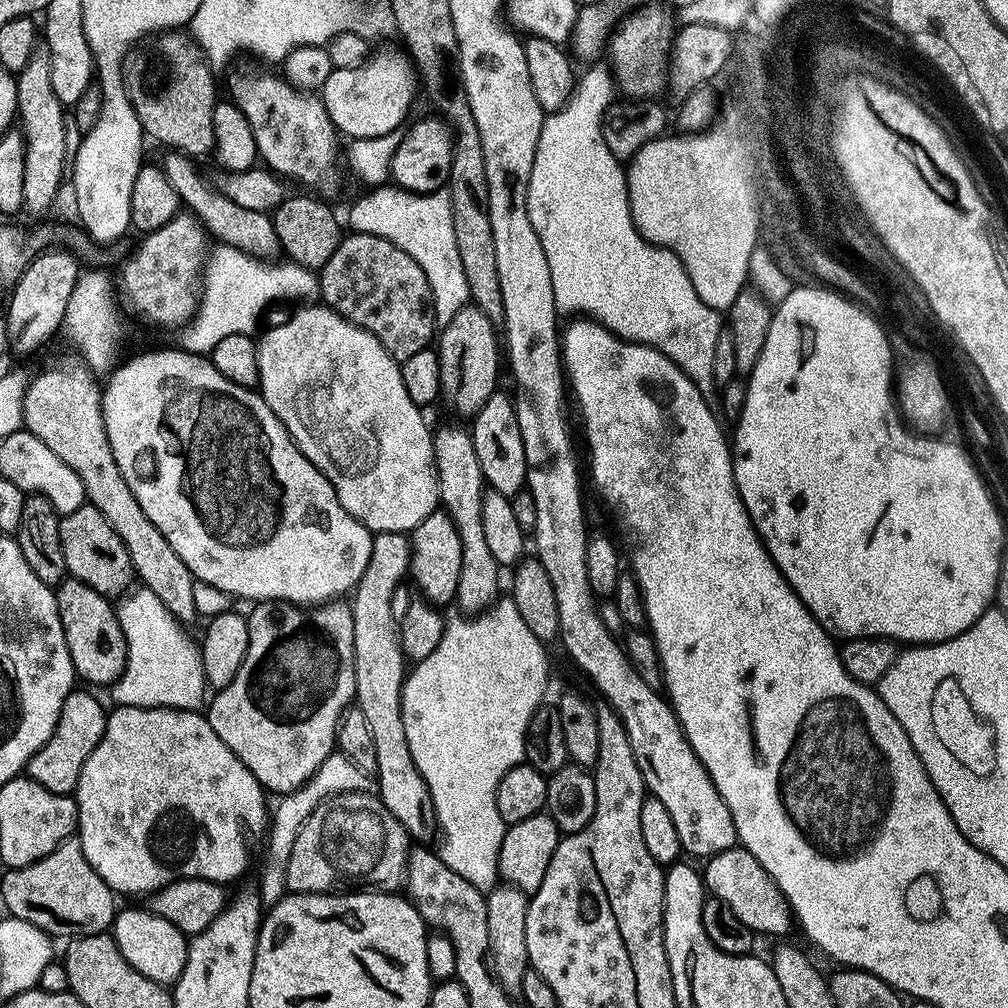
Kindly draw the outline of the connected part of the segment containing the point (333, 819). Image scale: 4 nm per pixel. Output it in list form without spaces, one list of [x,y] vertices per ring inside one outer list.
[[[371,791],[342,792],[321,800],[300,828],[286,866],[286,888],[293,892],[380,890],[395,893],[405,883],[410,837],[398,818]]]

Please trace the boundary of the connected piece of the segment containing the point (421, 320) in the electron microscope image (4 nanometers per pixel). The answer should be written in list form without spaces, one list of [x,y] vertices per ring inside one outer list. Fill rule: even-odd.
[[[365,232],[345,235],[338,250],[330,254],[330,262],[319,269],[318,279],[319,299],[354,326],[374,334],[397,362],[433,343],[438,325],[432,313],[430,282],[426,282],[422,266],[394,242]]]

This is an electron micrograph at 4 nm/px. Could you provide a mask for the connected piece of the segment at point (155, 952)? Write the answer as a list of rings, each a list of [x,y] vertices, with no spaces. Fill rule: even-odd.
[[[128,908],[117,911],[112,922],[110,935],[116,939],[118,950],[134,970],[146,974],[154,982],[168,986],[176,981],[186,966],[188,940],[183,932],[178,930],[166,918],[155,916],[150,910],[144,912],[140,908]]]

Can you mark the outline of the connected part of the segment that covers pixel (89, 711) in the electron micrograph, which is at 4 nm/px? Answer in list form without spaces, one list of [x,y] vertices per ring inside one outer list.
[[[73,690],[66,698],[66,702],[62,706],[62,714],[58,718],[58,726],[54,730],[54,734],[50,734],[50,740],[41,748],[35,749],[31,753],[32,756],[26,760],[26,775],[34,782],[38,782],[42,786],[46,786],[46,790],[54,790],[58,794],[72,794],[76,791],[76,783],[80,777],[82,766],[86,762],[86,758],[90,754],[90,750],[94,750],[94,746],[98,746],[98,742],[102,738],[102,734],[106,730],[106,722],[108,721],[108,712],[106,708],[100,705],[100,700],[96,696],[91,696],[88,692],[80,692]]]

